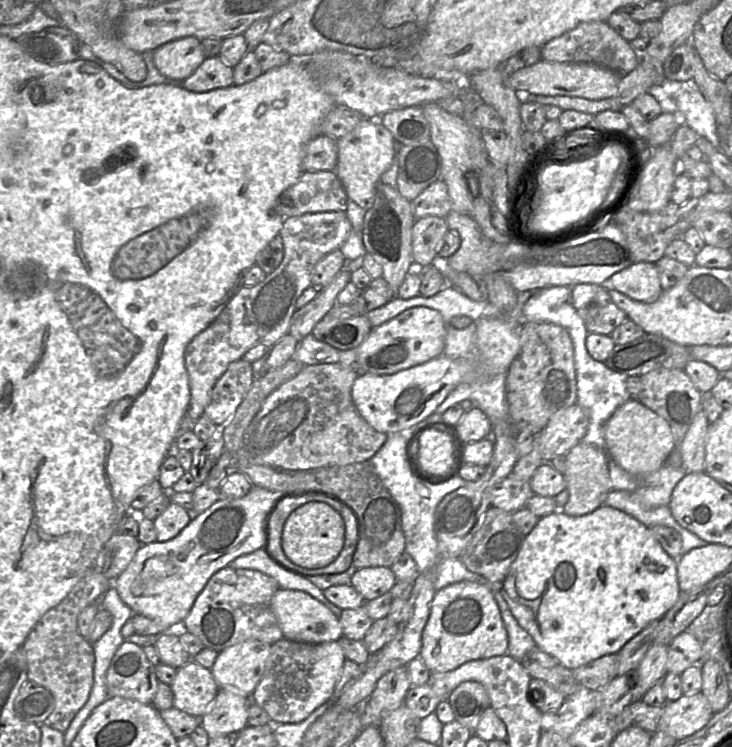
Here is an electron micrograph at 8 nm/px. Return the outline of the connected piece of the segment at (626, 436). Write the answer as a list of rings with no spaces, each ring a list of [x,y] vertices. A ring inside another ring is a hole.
[[[633,397],[618,407],[606,422],[604,438],[614,461],[635,477],[645,477],[659,470],[674,448],[668,422]]]

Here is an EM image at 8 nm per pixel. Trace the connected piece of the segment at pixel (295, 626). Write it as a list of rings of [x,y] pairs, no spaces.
[[[279,588],[271,599],[271,609],[284,638],[288,640],[321,644],[338,641],[343,637],[343,629],[339,618],[306,592]]]

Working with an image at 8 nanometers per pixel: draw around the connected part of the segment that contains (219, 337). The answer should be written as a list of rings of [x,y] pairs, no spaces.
[[[345,212],[308,213],[297,217],[285,218],[279,233],[284,247],[284,256],[280,265],[254,286],[244,284],[232,296],[218,317],[203,331],[198,333],[185,349],[185,365],[190,385],[190,404],[182,419],[177,437],[192,430],[193,424],[203,414],[210,402],[211,391],[231,362],[241,359],[252,347],[264,344],[272,347],[283,335],[288,333],[290,321],[296,311],[296,301],[309,285],[314,266],[326,254],[340,249],[352,230]]]

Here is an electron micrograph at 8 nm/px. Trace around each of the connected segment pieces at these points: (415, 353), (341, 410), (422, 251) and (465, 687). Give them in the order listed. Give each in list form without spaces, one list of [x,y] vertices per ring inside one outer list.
[[[427,307],[407,309],[385,323],[377,327],[372,327],[362,343],[355,348],[361,373],[388,375],[425,363],[444,353],[445,335],[445,323],[442,315],[438,311]]]
[[[340,363],[304,365],[303,369],[297,375],[284,382],[265,398],[261,408],[243,433],[241,447],[238,451],[229,453],[234,458],[247,458],[251,463],[268,465],[285,470],[309,470],[319,467],[342,466],[368,461],[386,442],[388,434],[375,430],[357,411],[351,396],[351,388],[357,376],[358,373]]]
[[[426,216],[417,219],[412,229],[414,263],[422,270],[437,262],[442,240],[448,231],[445,218]]]
[[[466,681],[455,688],[447,700],[449,701],[455,720],[474,730],[483,712],[490,708],[490,698],[482,684],[476,681]]]

